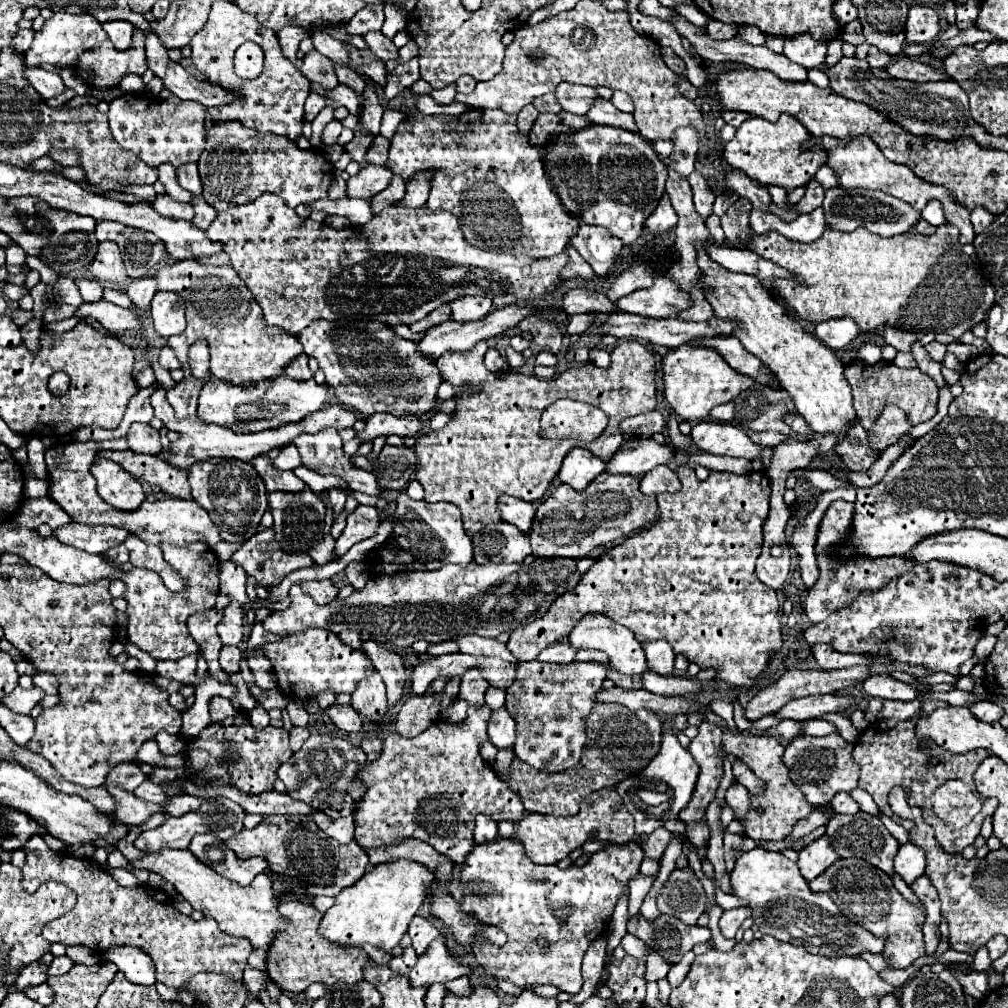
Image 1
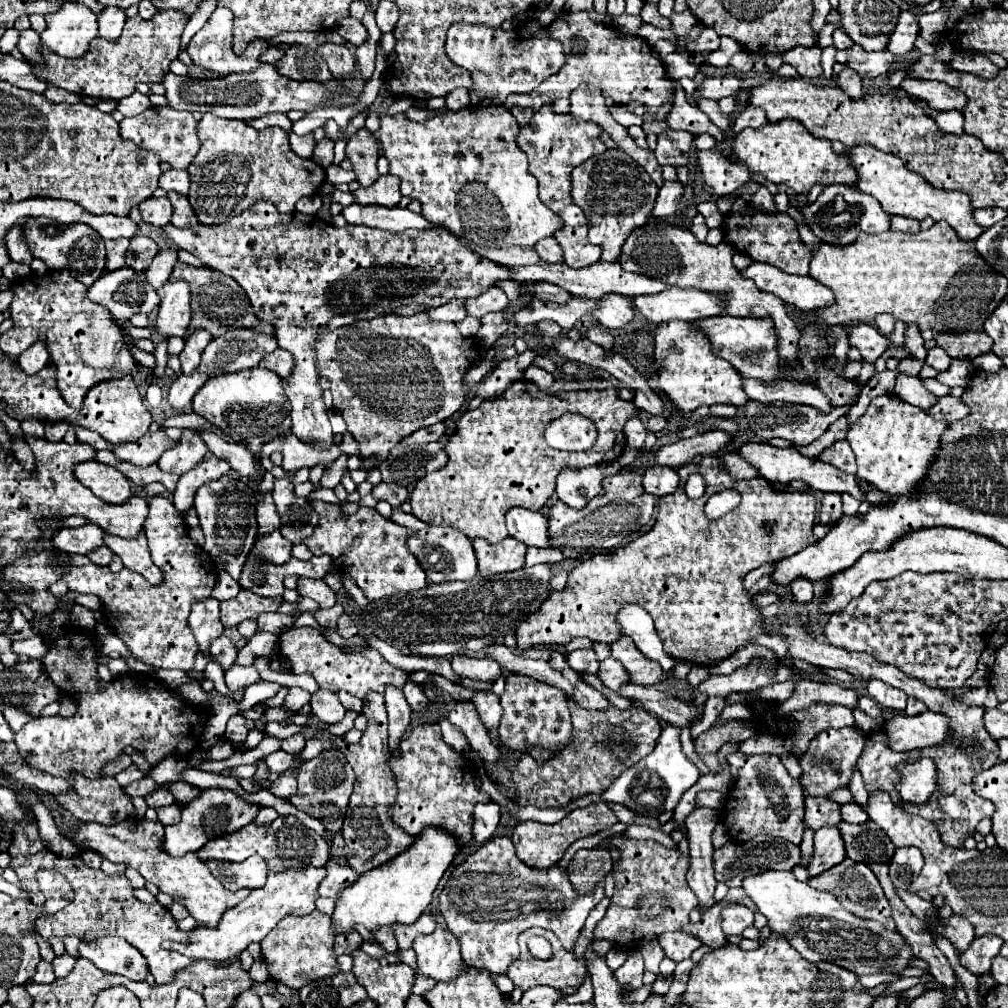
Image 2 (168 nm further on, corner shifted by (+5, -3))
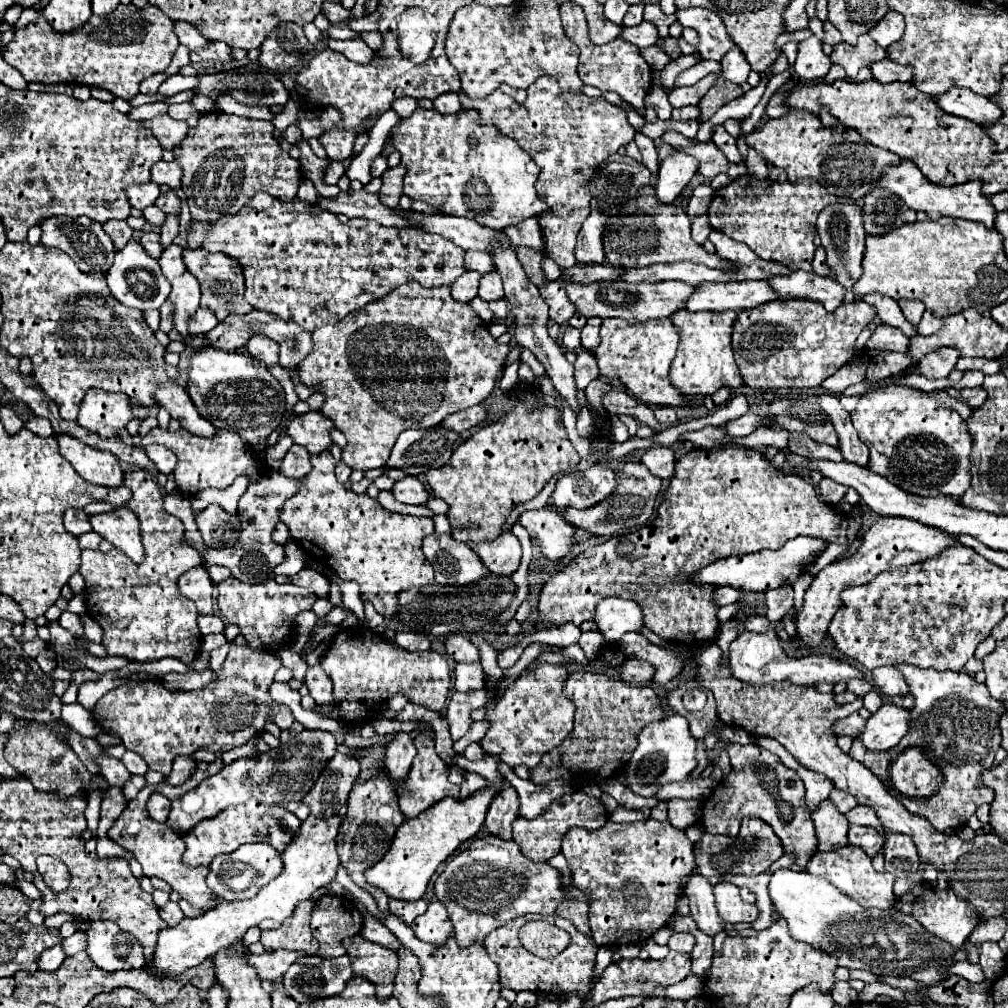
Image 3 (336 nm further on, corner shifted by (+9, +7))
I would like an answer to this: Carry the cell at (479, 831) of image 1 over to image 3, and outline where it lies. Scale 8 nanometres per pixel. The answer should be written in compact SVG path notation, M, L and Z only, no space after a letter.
M465 771L463 773L463 783L461 783L461 799L467 799L471 793L483 789L487 785L485 777L477 775L477 773L471 773L471 771Z

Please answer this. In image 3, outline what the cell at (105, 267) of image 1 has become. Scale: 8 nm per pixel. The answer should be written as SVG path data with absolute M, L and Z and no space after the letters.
M107 221L103 223L105 233L111 237L111 241L115 243L115 249L125 247L125 243L133 237L133 229L127 225L127 221Z

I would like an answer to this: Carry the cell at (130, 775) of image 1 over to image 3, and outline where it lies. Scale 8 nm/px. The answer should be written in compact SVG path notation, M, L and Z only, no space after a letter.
M125 751L125 755L123 755L121 761L127 767L127 771L133 773L133 775L145 775L145 771L149 769L147 763L137 753L133 753L133 751Z

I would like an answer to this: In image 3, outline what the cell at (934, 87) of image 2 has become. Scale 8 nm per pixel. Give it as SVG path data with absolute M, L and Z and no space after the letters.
M953 87L935 99L937 99L937 105L945 113L969 119L979 125L997 123L997 119L1001 117L1001 109L993 101L989 101L987 97L981 97L969 89Z

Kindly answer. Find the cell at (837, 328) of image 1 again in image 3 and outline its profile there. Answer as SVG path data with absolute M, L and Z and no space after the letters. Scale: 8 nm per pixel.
M879 325L871 337L871 341L865 347L865 353L869 355L869 345L875 345L875 355L879 355L881 351L899 351L905 353L909 351L909 343L911 339L907 335L903 335L903 331L897 331L889 325Z

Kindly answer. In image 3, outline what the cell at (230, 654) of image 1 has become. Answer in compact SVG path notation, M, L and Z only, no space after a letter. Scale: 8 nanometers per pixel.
M199 615L199 617L197 617L197 625L199 625L201 635L225 631L225 623L223 623L217 615Z

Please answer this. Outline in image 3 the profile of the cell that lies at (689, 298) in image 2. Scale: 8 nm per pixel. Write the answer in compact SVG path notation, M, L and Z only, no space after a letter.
M731 281L731 283L701 283L689 297L689 311L745 311L781 299L767 281Z

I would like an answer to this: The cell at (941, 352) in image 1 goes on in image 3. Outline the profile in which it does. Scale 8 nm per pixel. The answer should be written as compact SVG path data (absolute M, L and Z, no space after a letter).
M941 347L941 349L921 357L917 369L927 379L943 379L943 377L947 377L955 369L955 363L959 361L959 357L961 357L961 353L957 349Z

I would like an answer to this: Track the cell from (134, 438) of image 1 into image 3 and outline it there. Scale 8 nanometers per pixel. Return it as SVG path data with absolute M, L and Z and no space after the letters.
M155 427L143 437L141 447L147 447L151 443L165 445L177 455L177 467L173 471L173 477L177 481L179 491L187 495L197 495L199 491L207 487L227 489L239 475L249 477L249 483L253 483L253 479L259 479L267 471L267 465L255 453L247 449L241 437L235 431L227 431L227 429L219 429L213 439L201 439L199 435L193 435L185 429L167 431L167 429Z

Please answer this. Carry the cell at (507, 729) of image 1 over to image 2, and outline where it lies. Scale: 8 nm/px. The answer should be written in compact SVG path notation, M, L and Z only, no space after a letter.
M475 693L473 695L473 703L479 711L479 717L483 721L483 725L487 727L487 731L499 727L501 723L501 715L503 715L503 709L501 709L501 703L499 703L499 697L493 695L493 693Z

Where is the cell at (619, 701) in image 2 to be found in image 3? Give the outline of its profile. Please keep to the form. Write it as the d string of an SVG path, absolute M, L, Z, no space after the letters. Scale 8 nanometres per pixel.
M587 631L587 633L581 633L581 639L579 639L579 647L585 651L587 655L587 661L595 661L597 657L597 651L601 649L603 645L603 635L599 631Z

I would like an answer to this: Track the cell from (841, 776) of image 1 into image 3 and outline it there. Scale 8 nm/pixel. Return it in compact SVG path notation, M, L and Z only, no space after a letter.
M861 707L861 709L855 711L853 715L835 721L835 723L833 723L833 731L835 731L835 735L849 735L849 737L855 737L855 735L863 729L863 725L865 725L867 719L869 719L869 711L867 711L865 707Z

